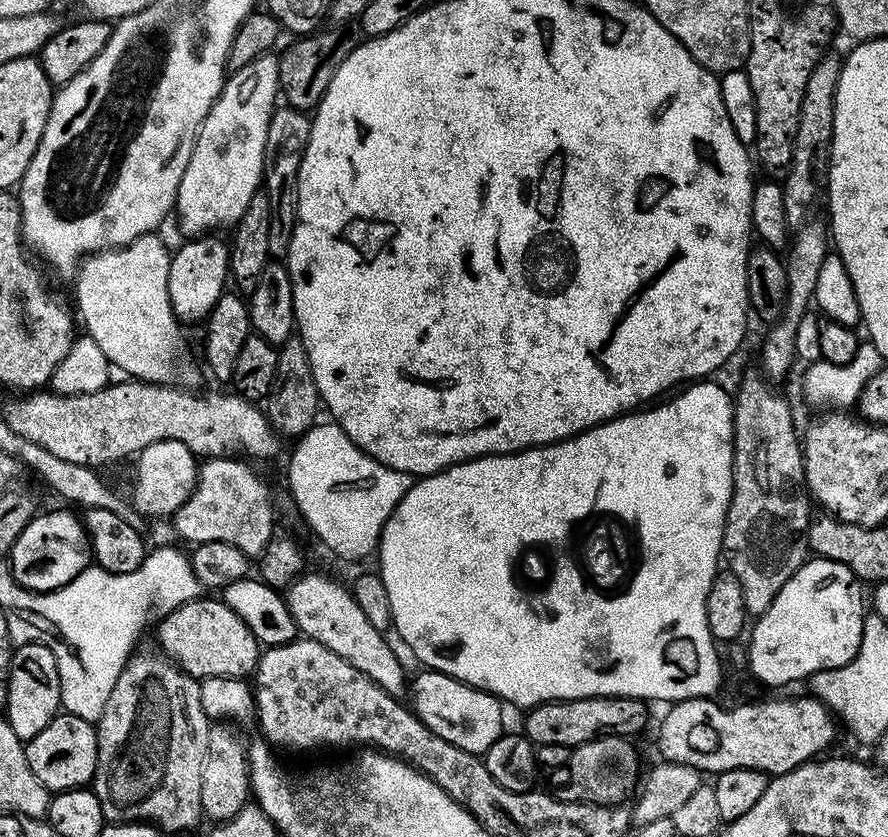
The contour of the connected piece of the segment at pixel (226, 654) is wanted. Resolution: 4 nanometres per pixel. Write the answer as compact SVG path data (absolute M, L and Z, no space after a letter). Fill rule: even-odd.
M220 598L207 600L187 600L182 606L167 613L157 630L163 655L175 660L182 671L190 674L198 681L210 678L230 678L244 680L256 671L262 645L254 638L250 626L242 620Z

